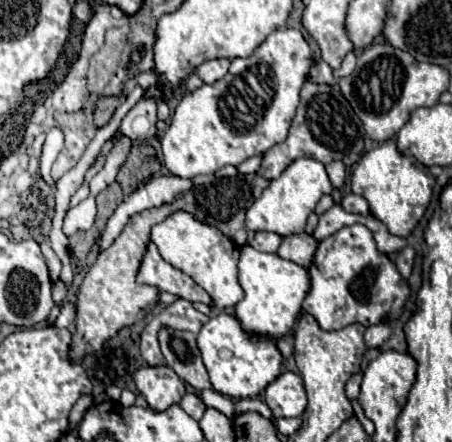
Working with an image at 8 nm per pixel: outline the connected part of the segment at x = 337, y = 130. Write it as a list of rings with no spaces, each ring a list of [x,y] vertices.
[[[306,81],[300,91],[300,105],[292,119],[292,127],[286,141],[274,145],[262,155],[262,163],[256,173],[266,179],[276,179],[294,159],[312,157],[328,165],[330,161],[344,159],[350,153],[362,153],[362,149],[364,149],[364,127],[362,121],[352,111],[350,103],[344,99],[344,95],[340,91],[334,91],[330,85]]]

